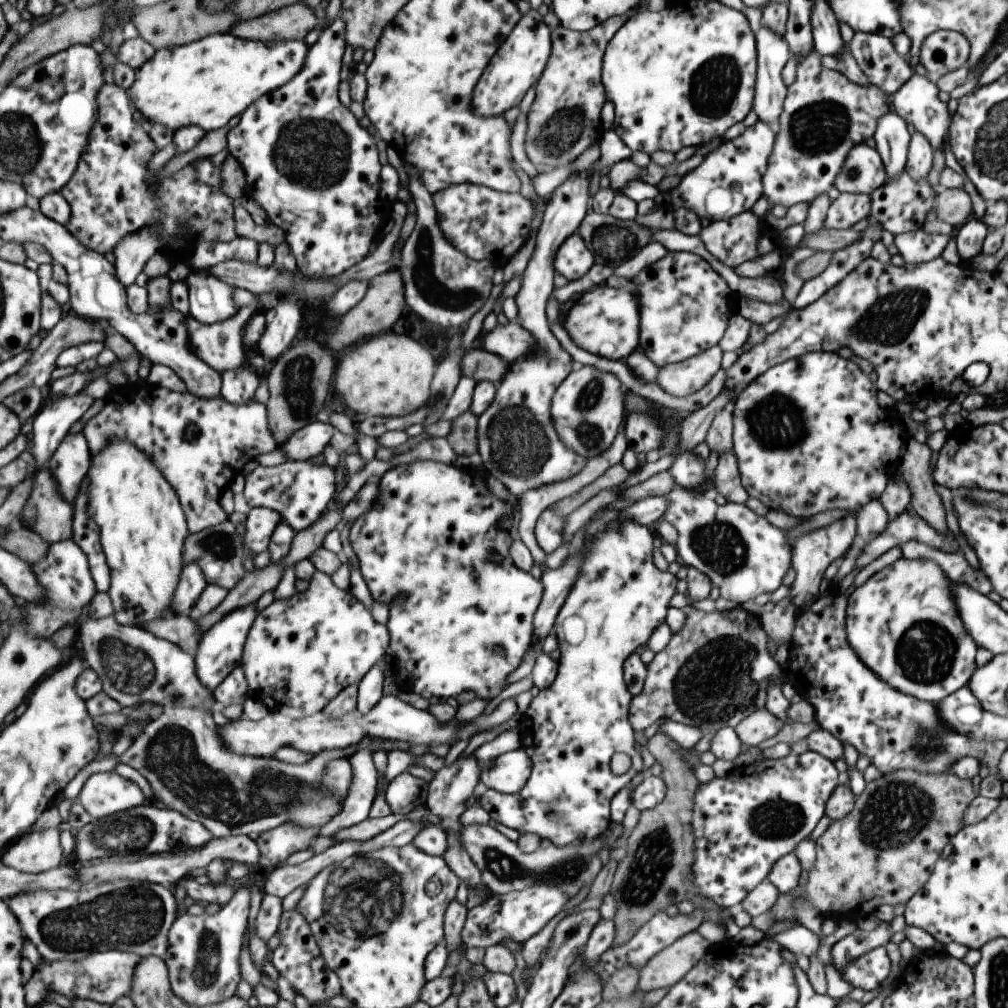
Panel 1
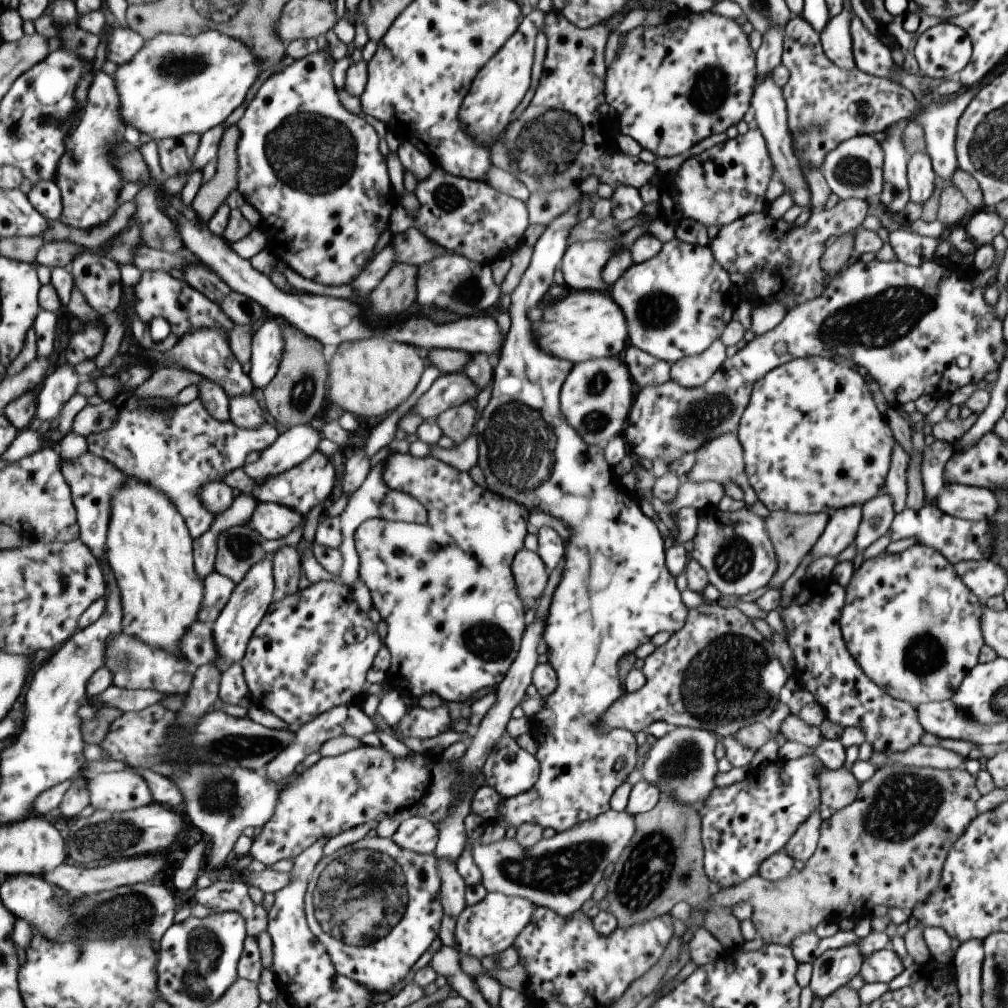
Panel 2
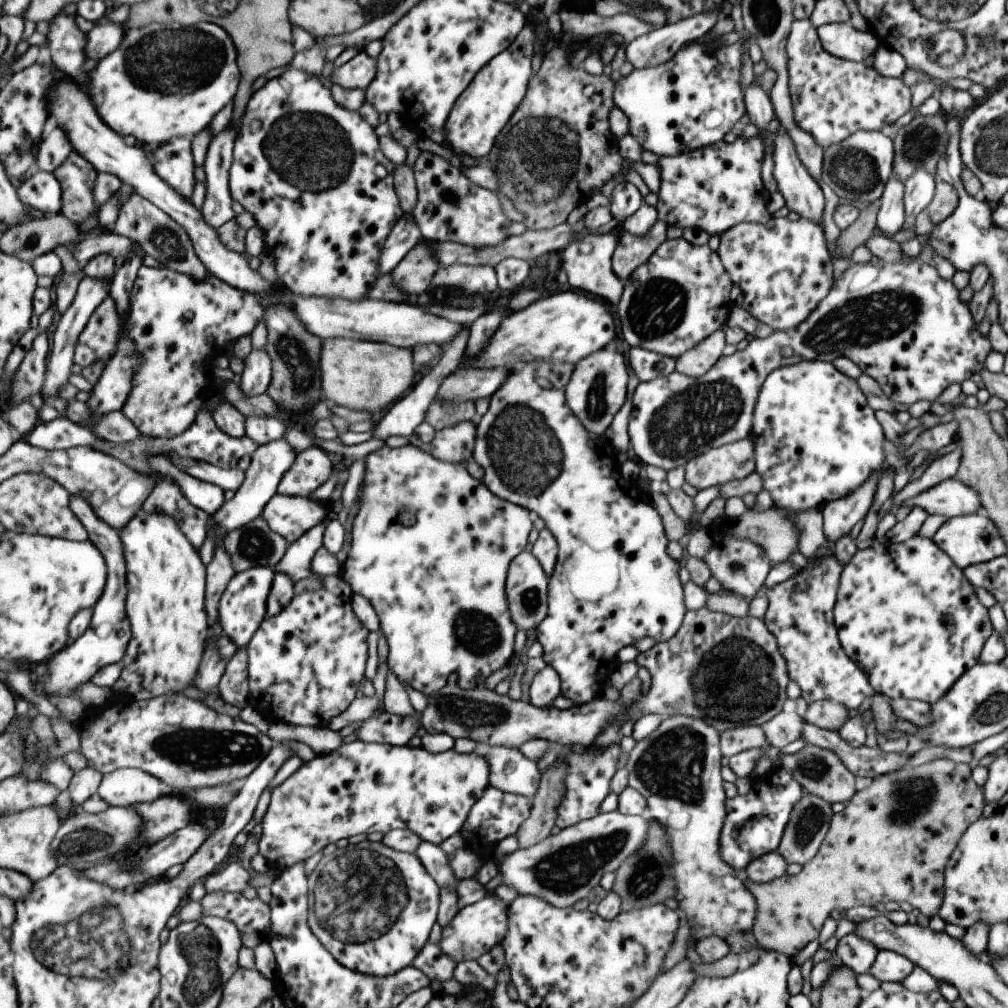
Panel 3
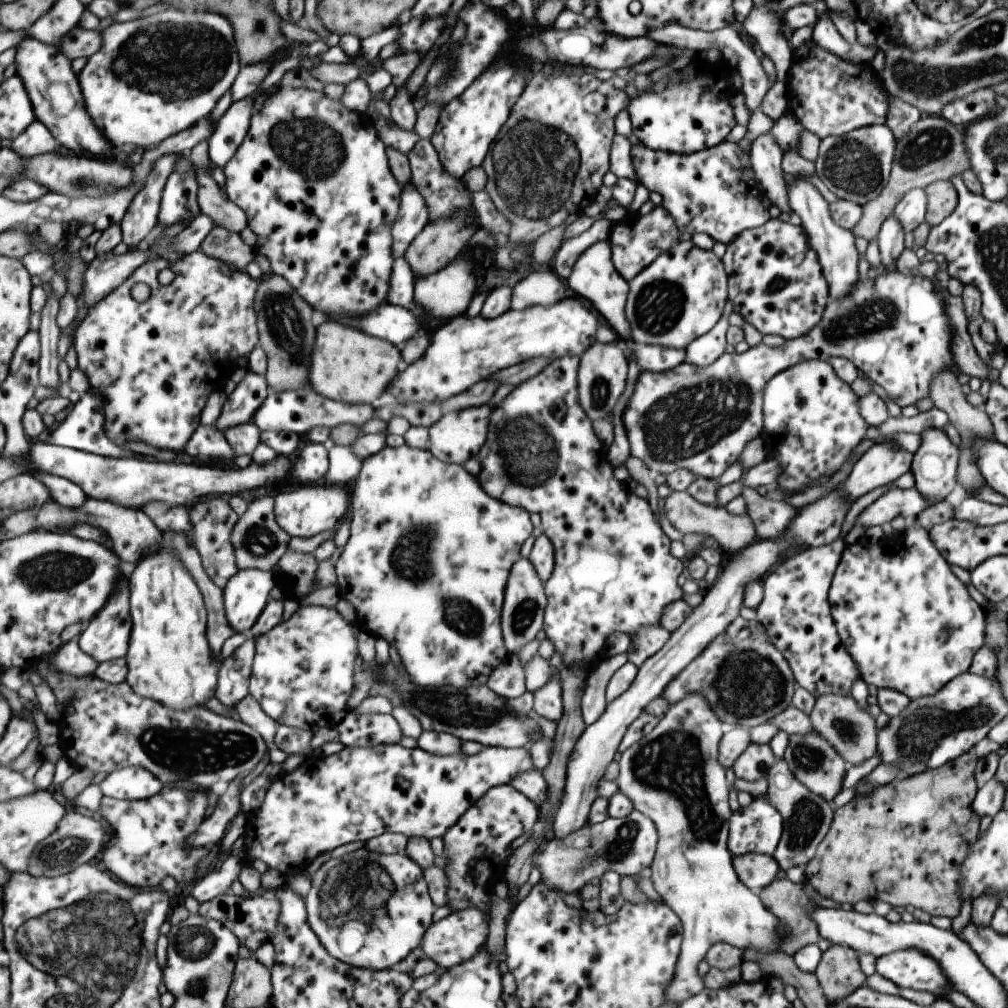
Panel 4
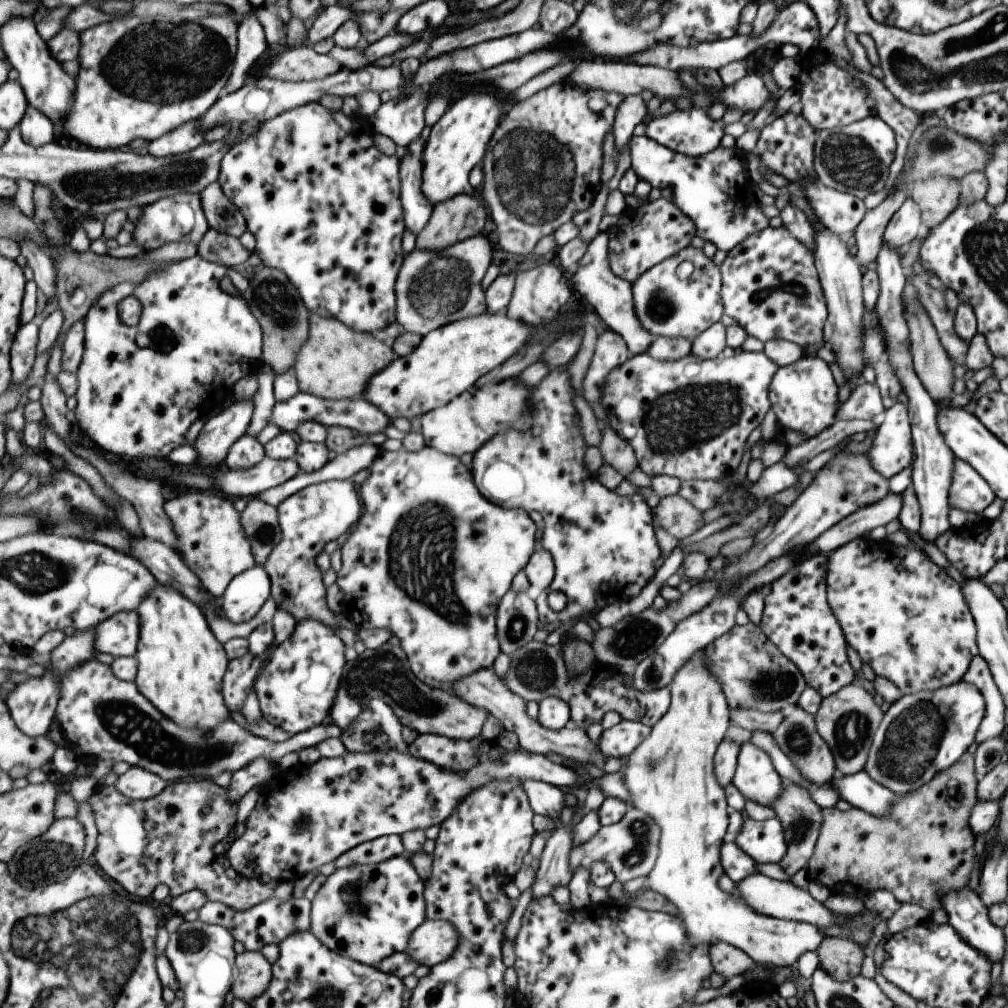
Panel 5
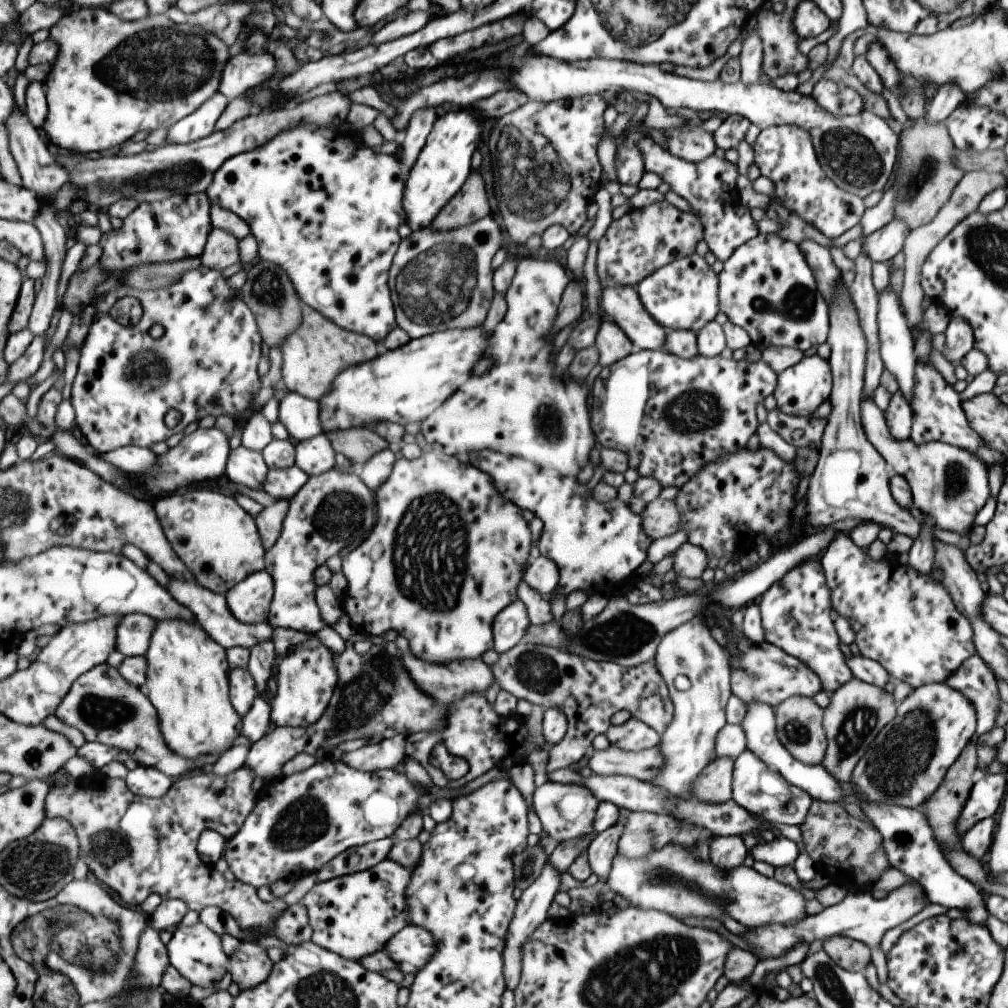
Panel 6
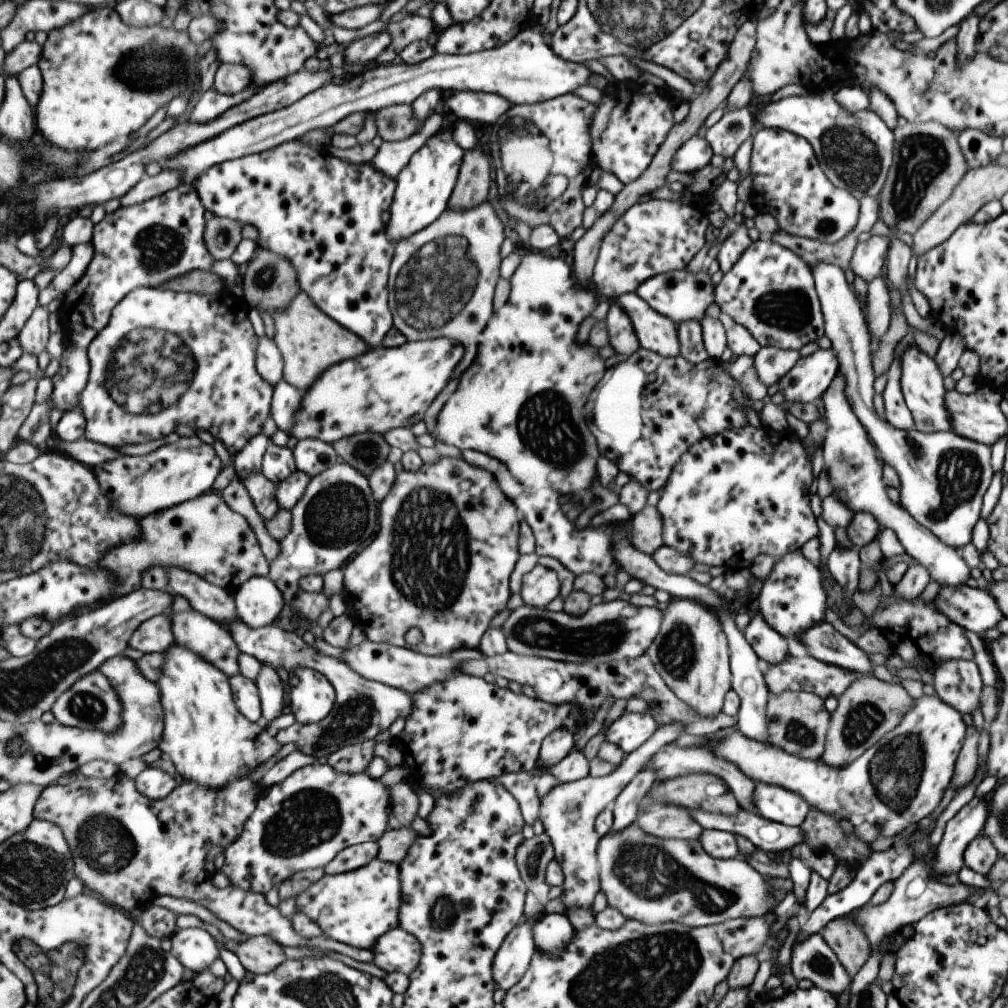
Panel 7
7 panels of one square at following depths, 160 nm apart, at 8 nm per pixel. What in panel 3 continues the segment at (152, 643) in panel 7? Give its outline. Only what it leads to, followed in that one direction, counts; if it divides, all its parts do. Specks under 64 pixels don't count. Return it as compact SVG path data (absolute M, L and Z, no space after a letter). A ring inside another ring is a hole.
M72 496L70 507L83 520L89 530L90 541L100 547L108 563L108 582L104 596L94 606L94 615L87 632L76 641L71 641L60 653L49 661L49 672L41 679L45 685L46 694L72 696L73 690L83 682L89 682L101 669L107 665L118 663L128 652L128 646L133 638L132 622L128 615L128 568L123 556L123 542L119 532L109 524L101 522L101 518L93 512L91 504L81 496Z

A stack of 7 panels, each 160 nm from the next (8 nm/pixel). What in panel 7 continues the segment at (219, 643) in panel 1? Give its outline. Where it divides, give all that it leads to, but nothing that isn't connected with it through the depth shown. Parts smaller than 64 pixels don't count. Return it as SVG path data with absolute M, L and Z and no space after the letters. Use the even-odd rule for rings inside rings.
M253 577L234 593L238 616L254 629L275 624L285 608L285 597L270 577Z

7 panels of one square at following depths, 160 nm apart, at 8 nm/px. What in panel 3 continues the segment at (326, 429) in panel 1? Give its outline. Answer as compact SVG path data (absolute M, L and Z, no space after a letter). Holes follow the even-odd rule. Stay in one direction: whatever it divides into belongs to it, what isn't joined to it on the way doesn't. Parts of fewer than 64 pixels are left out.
M285 439L270 442L260 446L255 453L251 455L251 463L246 470L246 479L235 496L227 503L224 503L214 514L211 521L214 522L214 528L209 529L208 539L200 548L200 554L206 566L213 560L215 552L215 543L221 538L225 538L232 530L245 526L248 522L255 520L258 516L264 514L267 503L278 493L279 485L288 470L291 470L297 455L295 450L289 446Z

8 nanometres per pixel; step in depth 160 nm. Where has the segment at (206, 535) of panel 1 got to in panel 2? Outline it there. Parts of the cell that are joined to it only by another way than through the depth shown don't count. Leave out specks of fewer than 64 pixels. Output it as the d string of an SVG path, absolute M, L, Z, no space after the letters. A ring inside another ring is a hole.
M251 523L243 526L234 526L232 529L220 534L215 571L232 578L238 585L253 566L267 558L272 559L273 554L275 554L275 552L267 553L267 550L261 544L261 537L263 537L262 534Z

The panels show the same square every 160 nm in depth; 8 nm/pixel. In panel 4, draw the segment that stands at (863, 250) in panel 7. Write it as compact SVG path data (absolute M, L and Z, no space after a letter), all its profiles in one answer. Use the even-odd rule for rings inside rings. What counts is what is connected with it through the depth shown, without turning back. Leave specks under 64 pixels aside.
M924 189L907 191L895 205L892 216L901 225L903 232L911 232L924 221L926 194Z

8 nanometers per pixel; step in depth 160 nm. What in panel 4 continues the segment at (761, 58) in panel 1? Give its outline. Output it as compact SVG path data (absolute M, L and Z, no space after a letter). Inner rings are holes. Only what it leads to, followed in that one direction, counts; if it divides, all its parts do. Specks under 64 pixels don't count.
M793 176L791 185L786 185L788 205L798 222L805 231L807 243L815 252L821 274L827 283L829 300L840 299L848 295L857 280L857 251L853 245L853 234L847 229L837 226L830 217L828 203L819 195L817 189L809 182L797 180Z

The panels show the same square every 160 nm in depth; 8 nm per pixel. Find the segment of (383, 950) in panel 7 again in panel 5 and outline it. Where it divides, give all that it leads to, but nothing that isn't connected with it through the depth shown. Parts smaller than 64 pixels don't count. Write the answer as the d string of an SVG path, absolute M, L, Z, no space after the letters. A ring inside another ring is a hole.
M427 918L412 934L406 953L420 965L432 967L451 958L460 944L460 933L447 921Z

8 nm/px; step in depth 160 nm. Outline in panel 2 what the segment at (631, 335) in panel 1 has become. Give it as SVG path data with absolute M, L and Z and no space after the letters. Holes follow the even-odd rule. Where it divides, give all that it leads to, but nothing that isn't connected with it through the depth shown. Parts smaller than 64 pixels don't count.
M603 291L571 292L546 306L542 320L537 332L541 350L575 364L605 356L617 356L625 346L627 320L613 299L605 296Z

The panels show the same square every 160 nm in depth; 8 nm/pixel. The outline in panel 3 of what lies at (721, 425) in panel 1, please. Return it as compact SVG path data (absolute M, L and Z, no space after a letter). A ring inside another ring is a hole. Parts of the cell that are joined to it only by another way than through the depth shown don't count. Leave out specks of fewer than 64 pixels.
M747 437L709 450L689 460L684 466L684 479L695 490L745 478L754 470L754 444Z

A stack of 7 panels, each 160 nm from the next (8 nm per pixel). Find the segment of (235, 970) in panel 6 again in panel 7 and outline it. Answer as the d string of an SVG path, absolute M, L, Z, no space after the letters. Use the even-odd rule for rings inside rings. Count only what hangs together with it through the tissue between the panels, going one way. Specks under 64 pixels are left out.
M257 935L245 941L225 940L225 948L233 952L248 974L266 975L289 960L284 947L269 935Z

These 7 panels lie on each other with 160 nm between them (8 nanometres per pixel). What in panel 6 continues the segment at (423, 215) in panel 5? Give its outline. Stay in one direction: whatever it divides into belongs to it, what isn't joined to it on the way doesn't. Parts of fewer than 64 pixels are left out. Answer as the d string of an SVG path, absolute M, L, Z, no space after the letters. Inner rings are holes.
M435 107L417 109L410 118L409 126L400 137L402 139L401 164L406 171L418 161L421 151L427 144L429 133L433 130L441 112L442 110Z

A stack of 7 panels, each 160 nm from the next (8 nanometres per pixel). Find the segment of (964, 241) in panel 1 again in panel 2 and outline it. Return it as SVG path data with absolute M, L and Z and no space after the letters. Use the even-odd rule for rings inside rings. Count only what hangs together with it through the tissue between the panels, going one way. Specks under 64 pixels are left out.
M981 208L965 219L964 228L977 248L982 244L991 243L993 237L1001 233L1005 222L1006 220L1003 220L995 211Z

